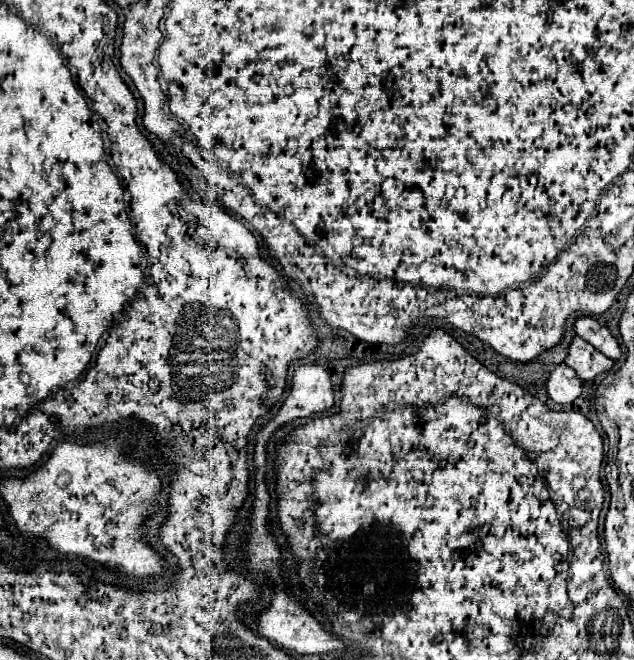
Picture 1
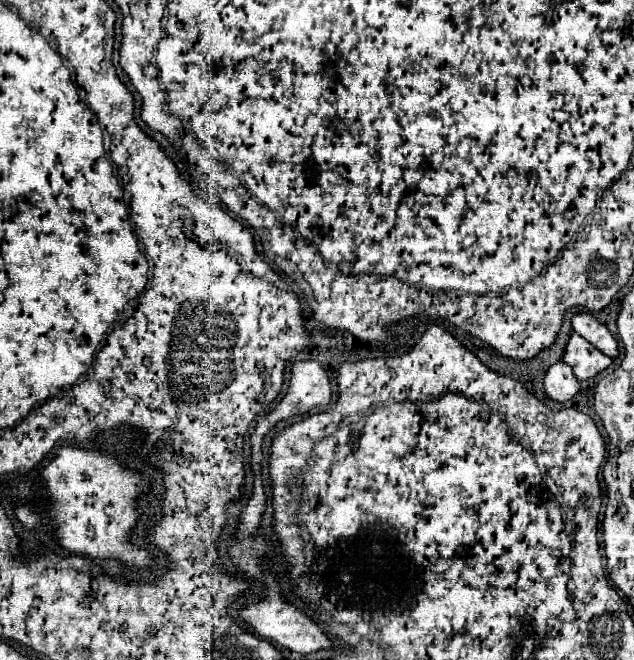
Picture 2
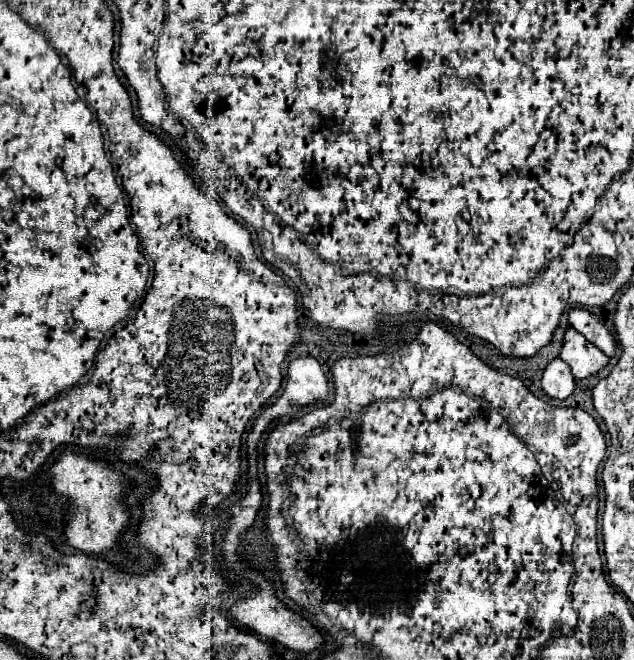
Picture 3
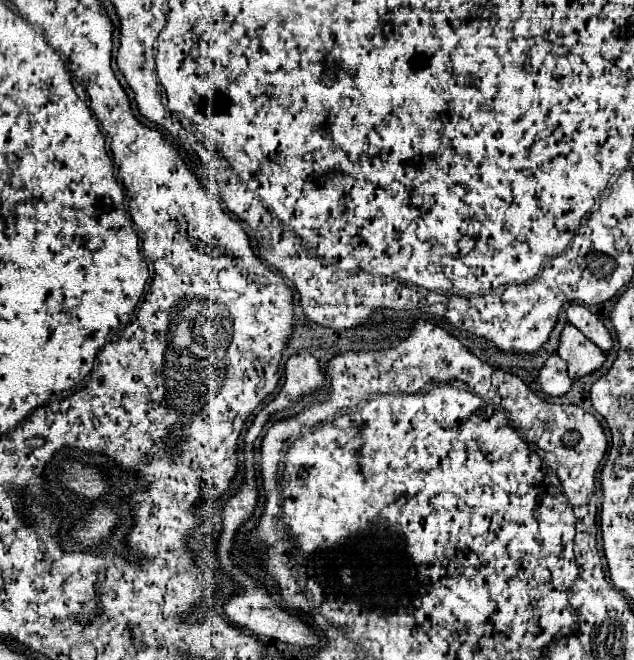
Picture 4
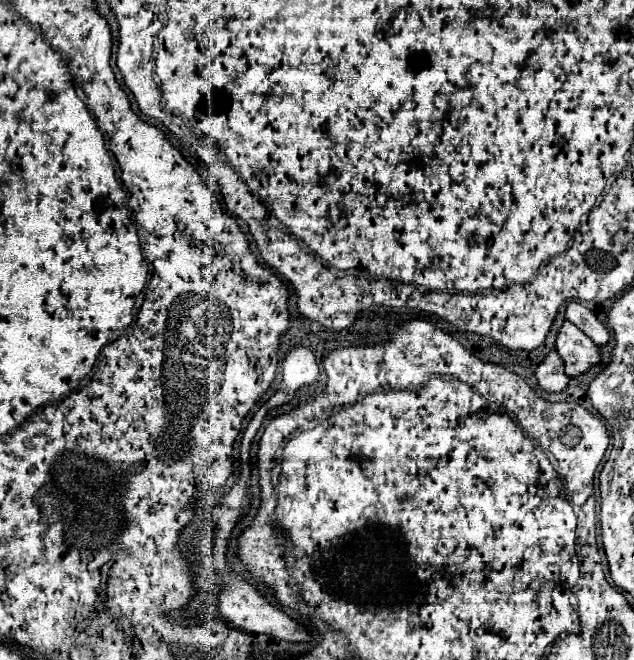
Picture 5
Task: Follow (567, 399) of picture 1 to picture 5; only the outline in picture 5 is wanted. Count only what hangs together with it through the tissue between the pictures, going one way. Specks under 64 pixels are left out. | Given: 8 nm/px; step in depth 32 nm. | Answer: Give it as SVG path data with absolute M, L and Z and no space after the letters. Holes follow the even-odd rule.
M552 350L546 360L542 364L538 364L536 368L536 378L538 378L538 384L544 392L552 392L552 394L558 394L558 392L564 392L570 378L564 374L564 362L560 360L558 352Z

